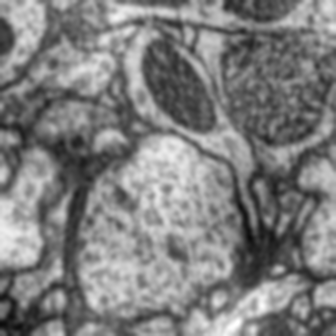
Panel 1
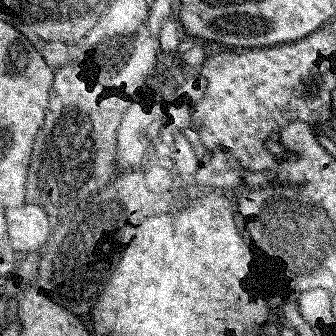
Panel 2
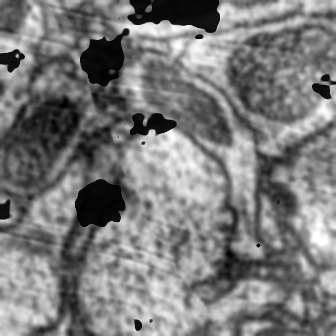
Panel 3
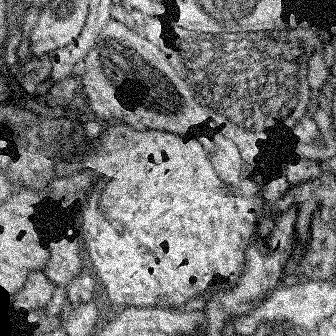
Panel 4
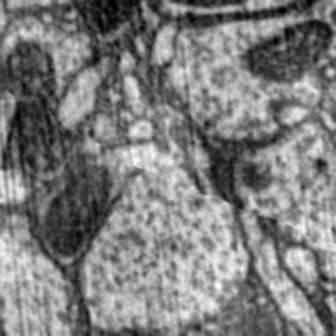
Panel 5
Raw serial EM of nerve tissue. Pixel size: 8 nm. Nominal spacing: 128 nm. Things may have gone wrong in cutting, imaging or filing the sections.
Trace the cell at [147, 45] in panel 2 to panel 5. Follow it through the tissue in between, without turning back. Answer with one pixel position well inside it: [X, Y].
[80, 100]

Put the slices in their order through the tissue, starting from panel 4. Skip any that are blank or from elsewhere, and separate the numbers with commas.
4, 1, 3, 5, 2

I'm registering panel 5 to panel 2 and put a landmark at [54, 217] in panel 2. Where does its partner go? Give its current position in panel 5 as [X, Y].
[40, 177]

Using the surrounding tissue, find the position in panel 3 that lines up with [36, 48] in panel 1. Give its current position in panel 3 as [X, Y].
[28, 86]

